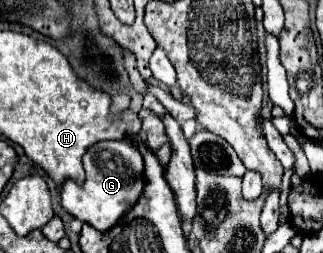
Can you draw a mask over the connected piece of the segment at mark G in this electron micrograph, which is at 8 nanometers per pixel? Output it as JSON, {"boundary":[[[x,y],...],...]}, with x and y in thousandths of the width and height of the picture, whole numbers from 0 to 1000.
{"boundary":[[[325,553],[325,561],[300,561],[282,585],[269,585],[269,601],[257,617],[257,664],[263,664],[263,688],[269,688],[257,727],[238,727],[226,711],[201,711],[189,727],[189,743],[183,743],[189,814],[220,854],[245,862],[251,877],[269,877],[288,901],[325,917],[325,909],[350,901],[350,885],[387,846],[387,830],[430,783],[430,767],[443,751],[443,625],[437,625],[430,593],[387,553]]]}

